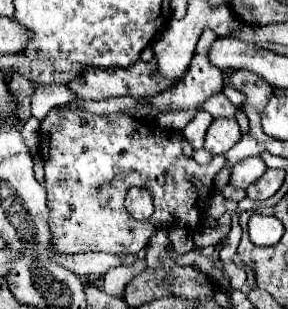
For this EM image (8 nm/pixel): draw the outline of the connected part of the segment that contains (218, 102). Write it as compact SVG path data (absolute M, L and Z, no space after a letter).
M220 91L220 95L212 95L212 99L204 101L204 111L208 111L212 117L234 117L236 107L228 101L228 97Z

